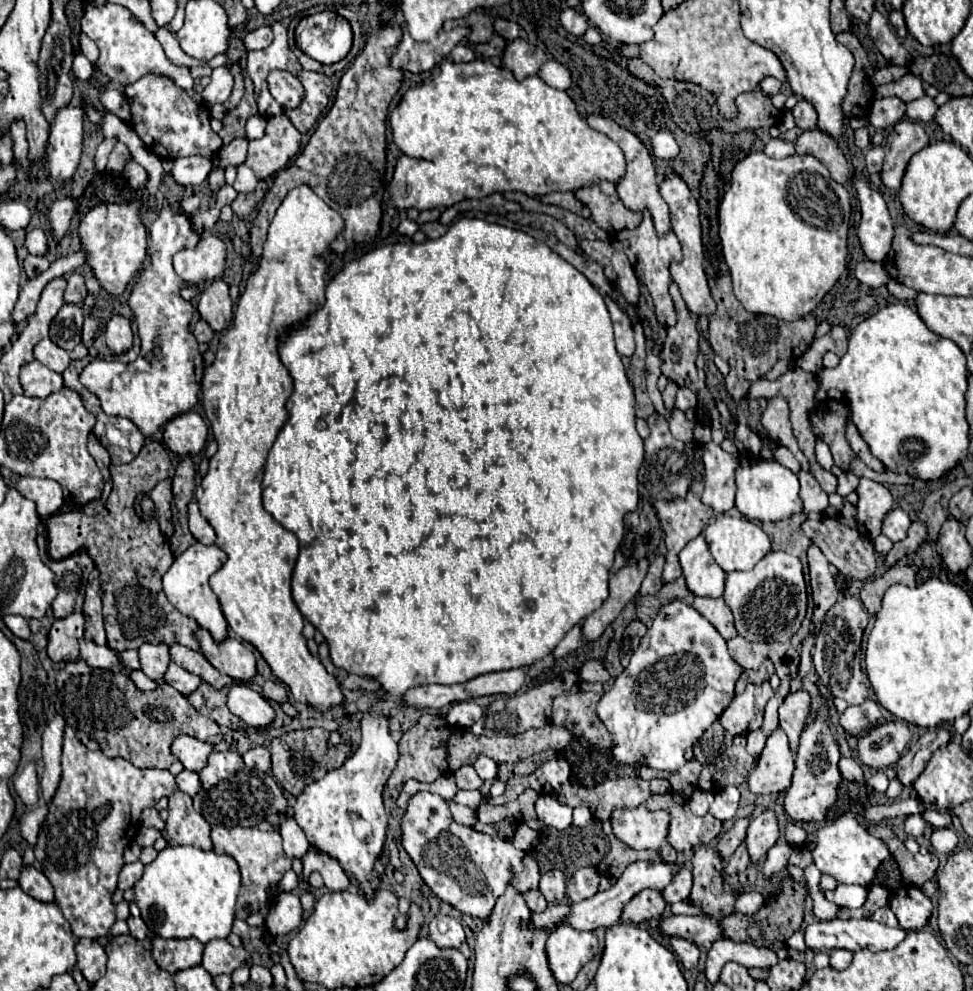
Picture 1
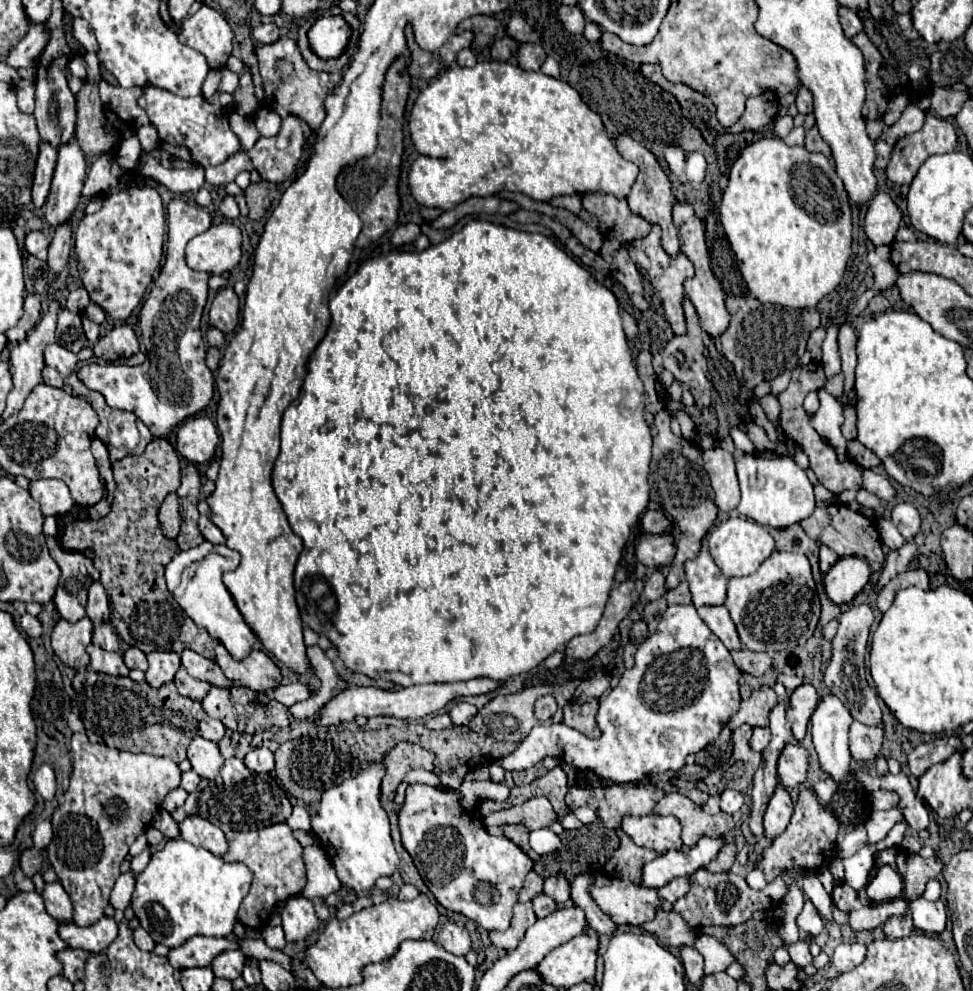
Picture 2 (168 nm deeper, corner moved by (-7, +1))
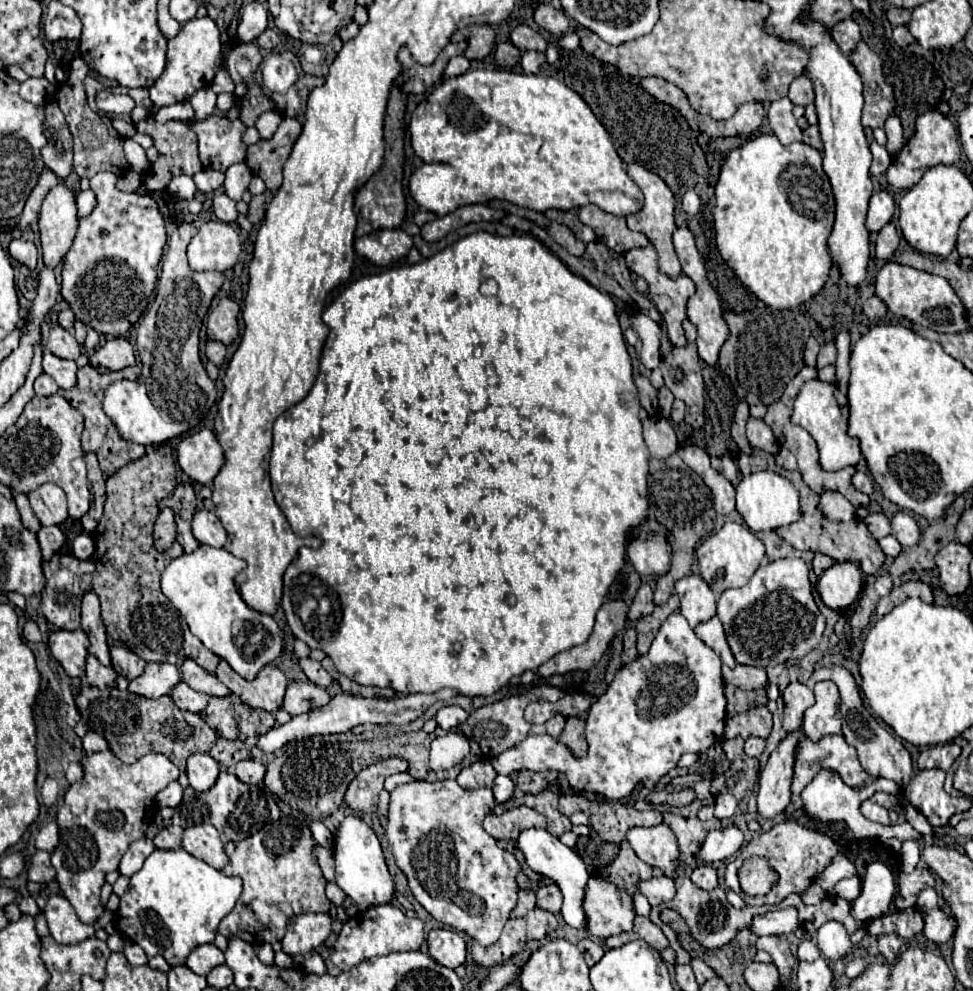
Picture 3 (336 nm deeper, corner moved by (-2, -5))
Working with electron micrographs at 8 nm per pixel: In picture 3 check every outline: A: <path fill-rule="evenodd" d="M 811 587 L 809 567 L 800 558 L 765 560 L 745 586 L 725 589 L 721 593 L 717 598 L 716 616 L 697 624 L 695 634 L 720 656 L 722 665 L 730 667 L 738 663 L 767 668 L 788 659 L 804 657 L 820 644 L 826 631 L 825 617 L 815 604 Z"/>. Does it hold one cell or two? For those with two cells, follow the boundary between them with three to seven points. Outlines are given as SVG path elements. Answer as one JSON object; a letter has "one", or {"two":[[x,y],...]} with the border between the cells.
{"A":{"two":[[716,614],[716,617],[722,624],[726,642],[736,662]]}}

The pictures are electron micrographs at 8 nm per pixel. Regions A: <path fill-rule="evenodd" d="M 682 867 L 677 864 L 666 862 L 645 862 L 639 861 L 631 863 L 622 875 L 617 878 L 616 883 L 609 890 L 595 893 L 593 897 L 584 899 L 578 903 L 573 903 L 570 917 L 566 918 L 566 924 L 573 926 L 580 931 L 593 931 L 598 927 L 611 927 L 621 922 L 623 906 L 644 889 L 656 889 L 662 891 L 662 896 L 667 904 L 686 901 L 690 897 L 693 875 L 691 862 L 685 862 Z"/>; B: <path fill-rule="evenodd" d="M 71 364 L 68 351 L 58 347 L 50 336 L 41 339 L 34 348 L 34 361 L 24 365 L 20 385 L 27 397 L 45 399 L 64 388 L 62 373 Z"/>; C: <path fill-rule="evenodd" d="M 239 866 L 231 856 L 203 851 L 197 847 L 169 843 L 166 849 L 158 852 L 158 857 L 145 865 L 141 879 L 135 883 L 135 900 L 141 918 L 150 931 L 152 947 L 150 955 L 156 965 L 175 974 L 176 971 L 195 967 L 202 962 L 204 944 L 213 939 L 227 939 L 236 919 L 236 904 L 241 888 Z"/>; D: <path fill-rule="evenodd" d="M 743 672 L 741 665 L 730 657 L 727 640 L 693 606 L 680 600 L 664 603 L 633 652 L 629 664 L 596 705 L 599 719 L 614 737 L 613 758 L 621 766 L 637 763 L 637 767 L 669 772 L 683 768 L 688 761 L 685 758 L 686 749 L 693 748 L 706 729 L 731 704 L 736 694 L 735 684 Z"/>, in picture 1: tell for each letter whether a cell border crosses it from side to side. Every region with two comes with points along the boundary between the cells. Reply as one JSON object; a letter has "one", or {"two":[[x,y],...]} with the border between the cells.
{"A":{"two":[[680,868],[672,875],[662,889],[662,892]]},"B":{"two":[[34,360],[39,360],[61,374]]},"C":{"two":[[150,934],[157,933],[165,938],[194,936],[203,944]]},"D":"one"}

